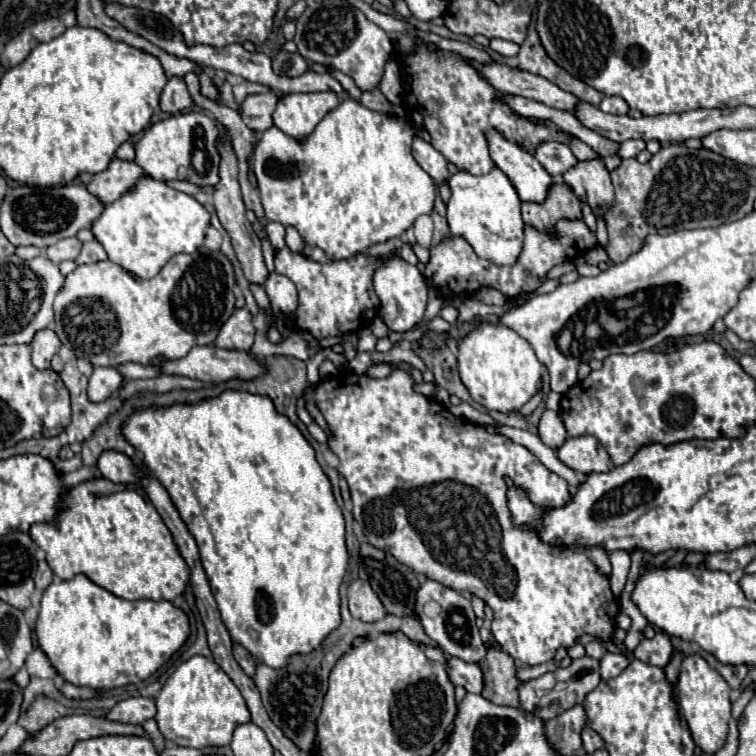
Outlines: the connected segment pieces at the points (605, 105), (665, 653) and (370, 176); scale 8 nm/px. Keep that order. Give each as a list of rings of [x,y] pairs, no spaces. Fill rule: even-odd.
[[[605,97],[599,105],[599,109],[603,113],[611,113],[611,115],[627,115],[629,107],[621,97]]]
[[[659,631],[653,639],[643,639],[633,651],[633,655],[643,663],[665,667],[673,657],[673,645],[671,645],[669,635]]]
[[[343,99],[329,111],[303,143],[277,127],[267,129],[261,133],[252,162],[265,219],[293,225],[305,243],[323,249],[333,261],[349,259],[371,245],[399,237],[417,217],[431,215],[435,201],[435,183],[431,175],[423,171],[411,155],[413,135],[415,127],[407,119],[393,119],[385,113],[371,111],[353,99]],[[266,165],[271,165],[271,175],[266,172]]]

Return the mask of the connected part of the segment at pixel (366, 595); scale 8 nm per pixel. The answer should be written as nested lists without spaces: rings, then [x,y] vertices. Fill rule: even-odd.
[[[355,579],[349,589],[347,589],[347,597],[349,597],[349,611],[353,617],[373,623],[379,621],[387,615],[383,603],[379,601],[377,593],[371,589],[371,585],[363,579]]]

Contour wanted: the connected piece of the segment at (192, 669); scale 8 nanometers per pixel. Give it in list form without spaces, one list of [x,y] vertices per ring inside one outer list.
[[[195,655],[181,663],[173,675],[165,681],[161,693],[155,699],[155,721],[163,737],[181,747],[221,747],[229,745],[233,731],[241,723],[249,723],[249,711],[243,695],[227,677],[227,673],[209,657]]]

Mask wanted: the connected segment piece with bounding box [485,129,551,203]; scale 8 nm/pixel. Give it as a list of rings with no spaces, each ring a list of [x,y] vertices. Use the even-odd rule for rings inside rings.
[[[487,129],[485,139],[491,159],[509,177],[521,201],[539,203],[539,199],[543,199],[543,191],[547,191],[547,183],[551,183],[551,175],[543,169],[543,165],[529,151],[507,141],[495,129]]]

